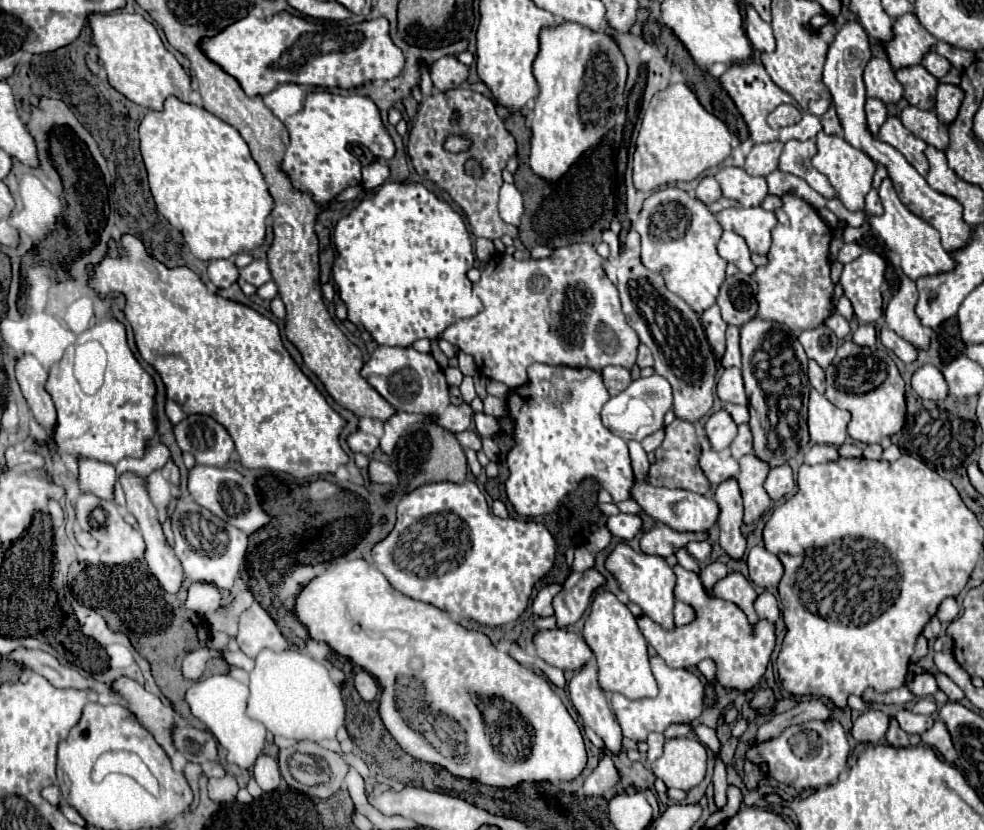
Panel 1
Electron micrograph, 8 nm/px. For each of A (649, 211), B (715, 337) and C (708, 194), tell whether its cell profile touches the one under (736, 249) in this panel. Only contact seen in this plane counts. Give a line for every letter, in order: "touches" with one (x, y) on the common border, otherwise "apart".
A: touches (717, 250)
B: apart
C: apart

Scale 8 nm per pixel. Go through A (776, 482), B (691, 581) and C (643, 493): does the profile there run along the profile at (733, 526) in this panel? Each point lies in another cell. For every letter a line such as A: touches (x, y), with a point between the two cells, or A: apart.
A: apart
B: apart
C: touches (719, 507)

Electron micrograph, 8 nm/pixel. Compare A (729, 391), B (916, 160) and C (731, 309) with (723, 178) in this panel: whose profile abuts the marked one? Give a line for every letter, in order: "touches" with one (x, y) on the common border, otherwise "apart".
A: apart
B: apart
C: apart

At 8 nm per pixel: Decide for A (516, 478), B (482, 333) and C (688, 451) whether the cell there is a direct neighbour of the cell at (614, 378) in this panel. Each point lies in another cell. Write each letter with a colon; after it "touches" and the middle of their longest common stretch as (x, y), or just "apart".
A: touches (604, 383)
B: touches (617, 365)
C: apart

